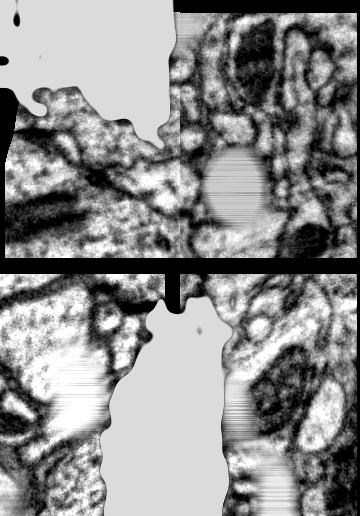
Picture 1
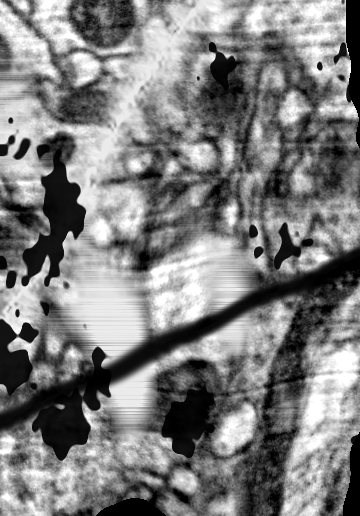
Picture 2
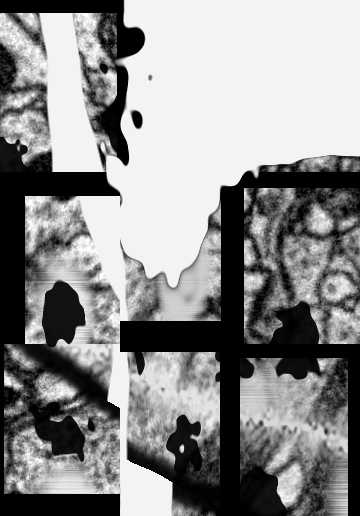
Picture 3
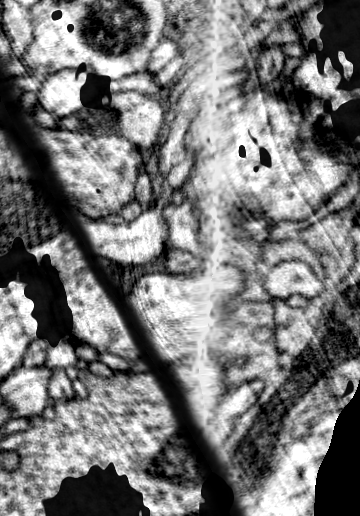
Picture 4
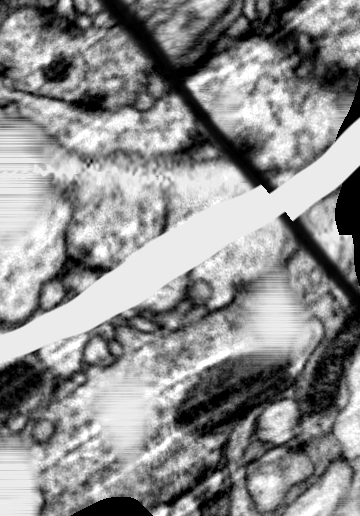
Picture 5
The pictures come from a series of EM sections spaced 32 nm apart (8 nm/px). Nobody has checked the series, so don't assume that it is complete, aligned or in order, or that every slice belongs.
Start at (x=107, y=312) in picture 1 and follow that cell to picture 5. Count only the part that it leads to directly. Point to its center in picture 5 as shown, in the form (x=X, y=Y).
(x=54, y=293)

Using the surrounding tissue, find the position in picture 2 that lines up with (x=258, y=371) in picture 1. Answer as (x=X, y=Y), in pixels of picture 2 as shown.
(x=160, y=369)

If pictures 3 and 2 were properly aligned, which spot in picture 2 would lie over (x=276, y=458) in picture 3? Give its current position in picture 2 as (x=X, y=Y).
(x=234, y=396)

